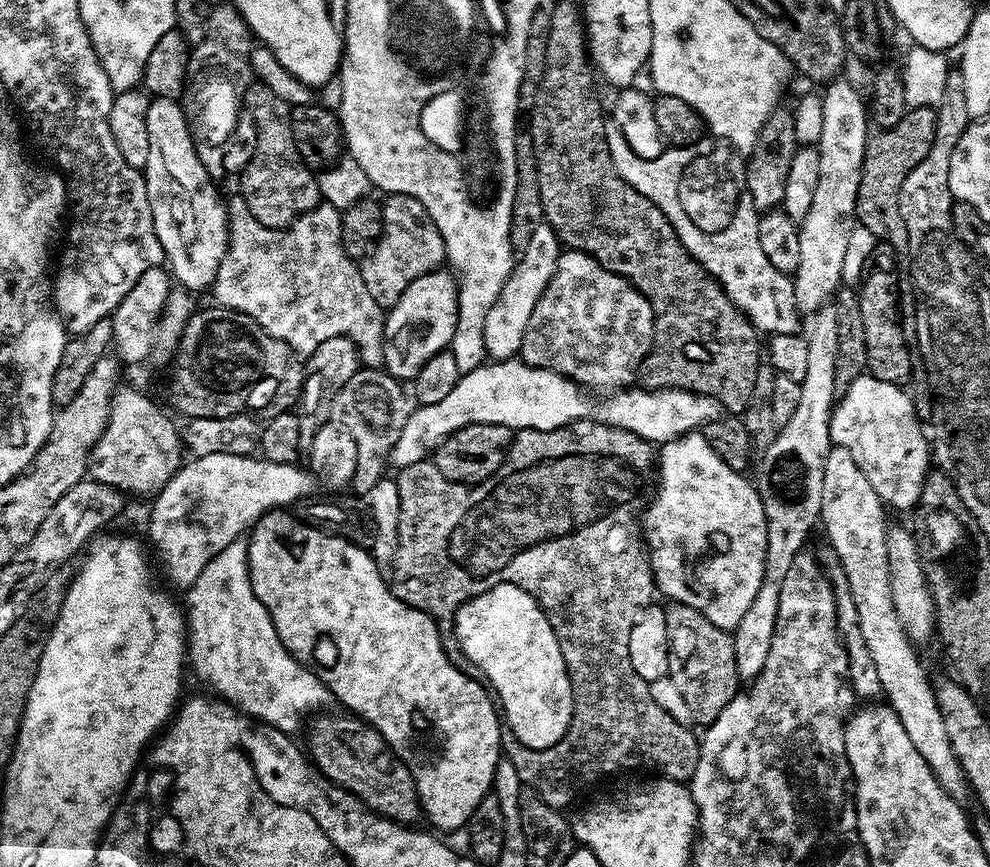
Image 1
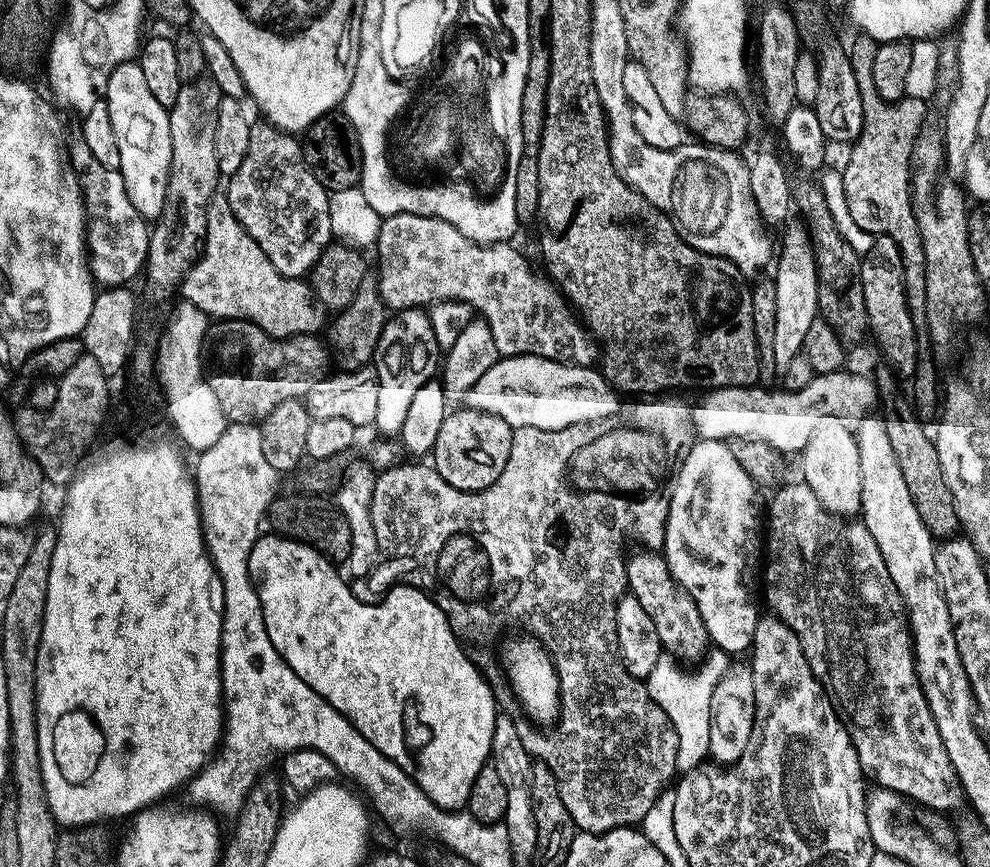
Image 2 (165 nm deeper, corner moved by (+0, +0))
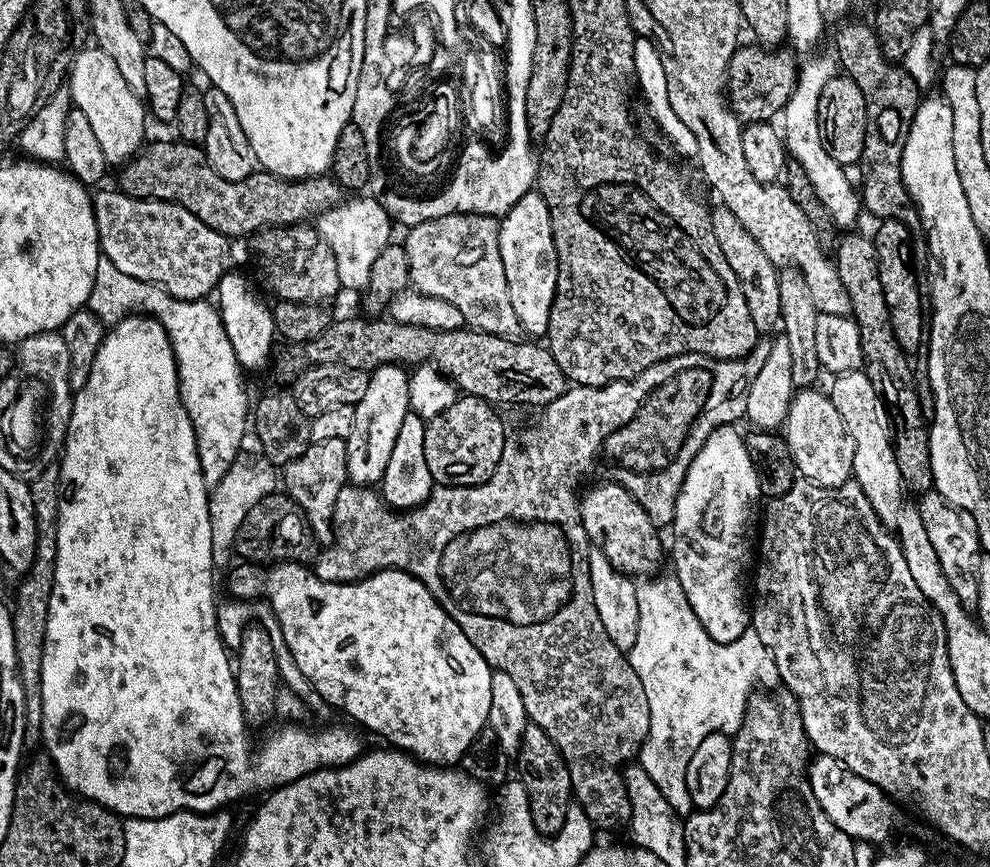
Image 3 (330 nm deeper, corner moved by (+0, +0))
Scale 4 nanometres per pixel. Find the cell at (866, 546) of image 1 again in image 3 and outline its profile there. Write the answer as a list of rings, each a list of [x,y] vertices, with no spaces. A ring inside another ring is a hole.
[[[811,387],[795,393],[792,405],[788,407],[786,439],[789,450],[792,452],[797,473],[803,479],[811,480],[813,484],[821,484],[824,488],[840,488],[852,480],[854,442],[848,437],[848,431],[838,414],[838,410],[834,410],[834,402],[825,393],[823,396],[822,393],[816,391],[815,387]]]

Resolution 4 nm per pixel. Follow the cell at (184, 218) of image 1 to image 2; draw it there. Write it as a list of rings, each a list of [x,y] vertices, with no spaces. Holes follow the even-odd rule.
[[[139,62],[120,64],[113,70],[108,79],[106,103],[108,106],[108,113],[110,114],[110,126],[114,126],[114,138],[116,139],[116,145],[118,146],[118,152],[120,154],[120,167],[118,171],[122,174],[122,178],[124,179],[126,194],[130,194],[130,202],[134,202],[136,209],[146,218],[160,216],[163,214],[164,208],[166,212],[166,201],[169,199],[168,179],[172,175],[172,139],[170,138],[169,109],[164,108],[162,102],[158,102],[158,98],[154,98],[154,94],[150,94],[150,89],[146,87],[146,78],[142,75],[142,66]]]

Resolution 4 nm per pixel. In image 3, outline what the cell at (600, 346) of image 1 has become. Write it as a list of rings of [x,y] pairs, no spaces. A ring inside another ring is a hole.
[[[455,212],[409,228],[406,235],[402,243],[410,262],[408,283],[415,291],[458,306],[465,325],[478,332],[512,338],[521,331],[506,290],[497,217]]]

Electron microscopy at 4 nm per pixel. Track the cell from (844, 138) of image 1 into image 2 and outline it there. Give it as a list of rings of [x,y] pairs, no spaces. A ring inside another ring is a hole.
[[[789,227],[788,233],[784,236],[784,245],[778,248],[778,264],[780,260],[780,269],[776,272],[774,283],[776,286],[776,301],[778,302],[778,314],[774,322],[774,346],[770,349],[773,357],[782,358],[781,361],[787,362],[795,360],[801,355],[806,338],[806,330],[818,318],[820,303],[818,302],[818,278],[816,277],[816,255],[812,252],[812,238],[807,227],[800,228]]]

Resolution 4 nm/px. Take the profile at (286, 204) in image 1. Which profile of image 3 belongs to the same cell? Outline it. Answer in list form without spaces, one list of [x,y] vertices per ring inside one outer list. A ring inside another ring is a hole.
[[[311,223],[286,224],[283,228],[262,228],[251,237],[252,256],[256,259],[256,268],[264,275],[273,297],[292,300],[295,304],[320,304],[324,300],[332,300],[336,292],[341,291],[338,278],[338,262],[334,262],[334,254],[330,246],[320,237]]]

